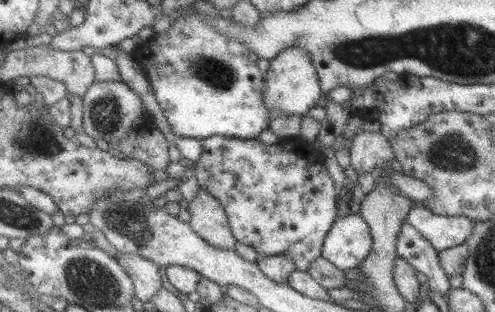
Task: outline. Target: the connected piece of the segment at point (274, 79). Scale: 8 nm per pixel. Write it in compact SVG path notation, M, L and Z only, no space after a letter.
M289 46L270 62L269 70L265 74L263 90L264 101L269 107L270 120L279 114L305 116L307 111L317 106L320 98L326 96L322 91L313 60L309 58L305 50L301 50L301 46Z

